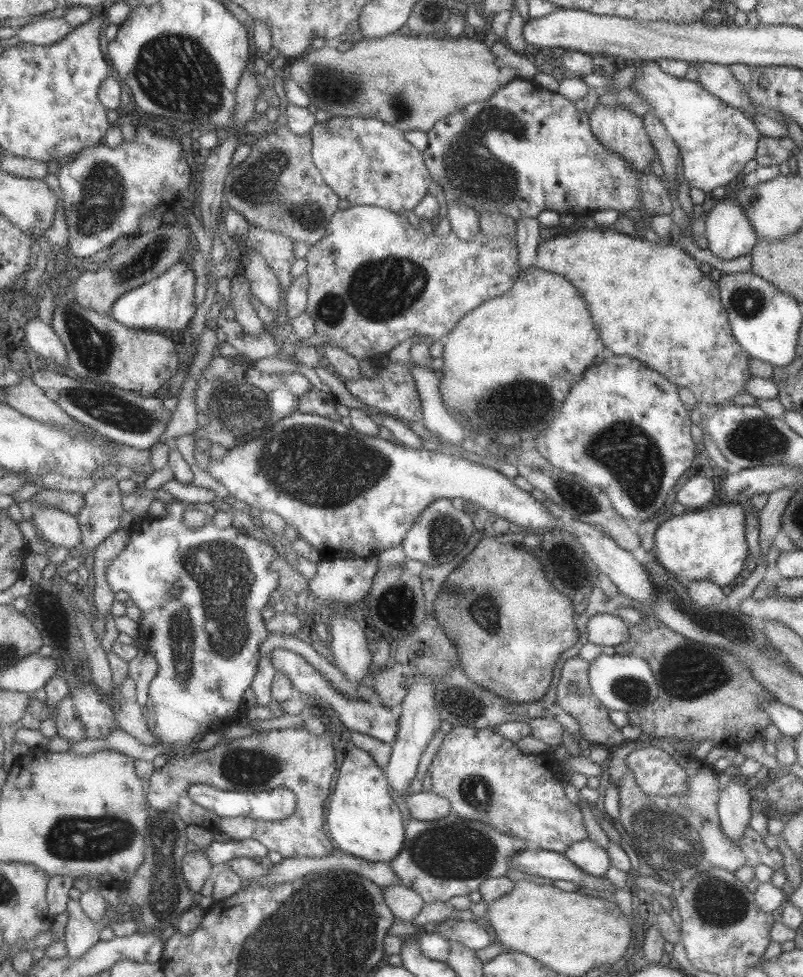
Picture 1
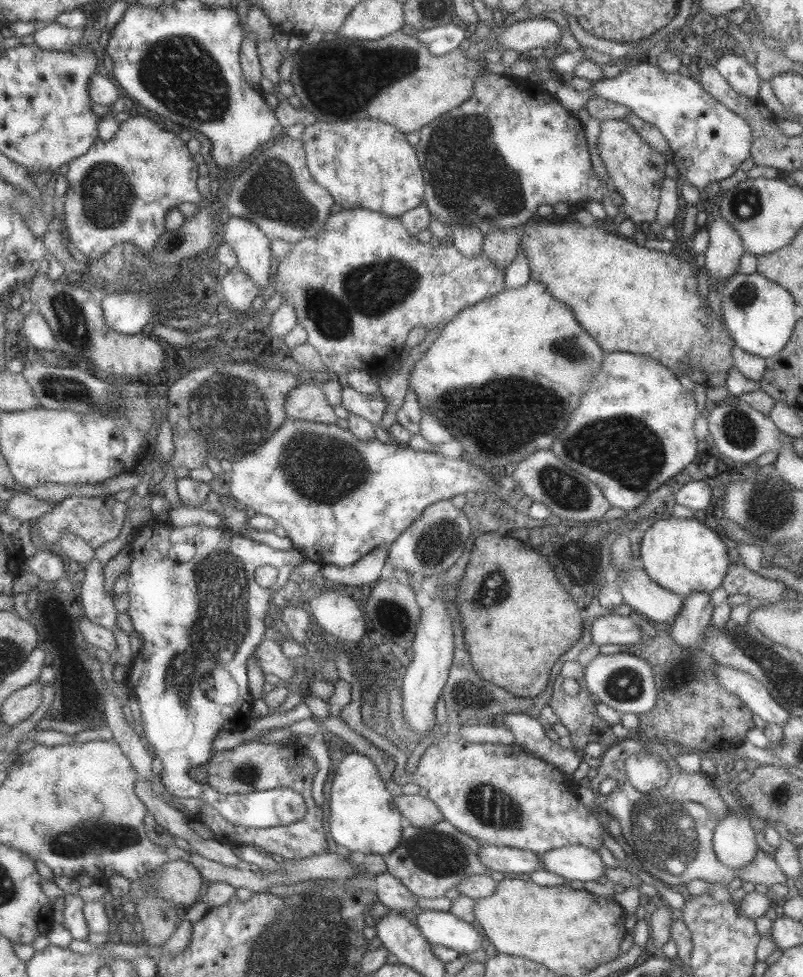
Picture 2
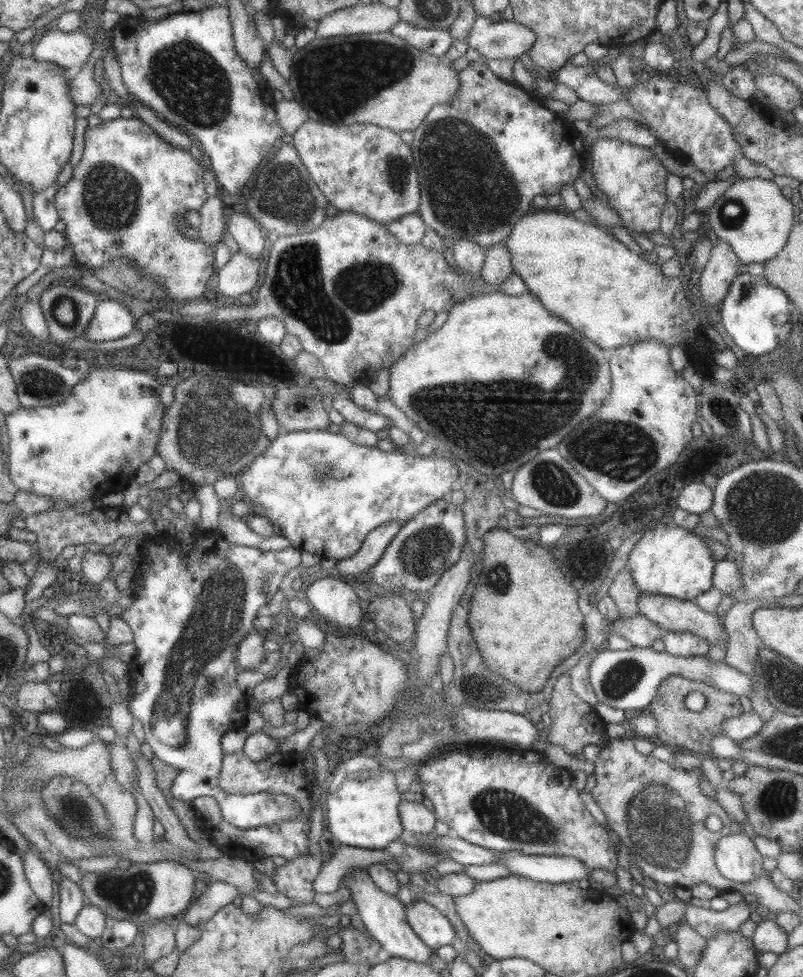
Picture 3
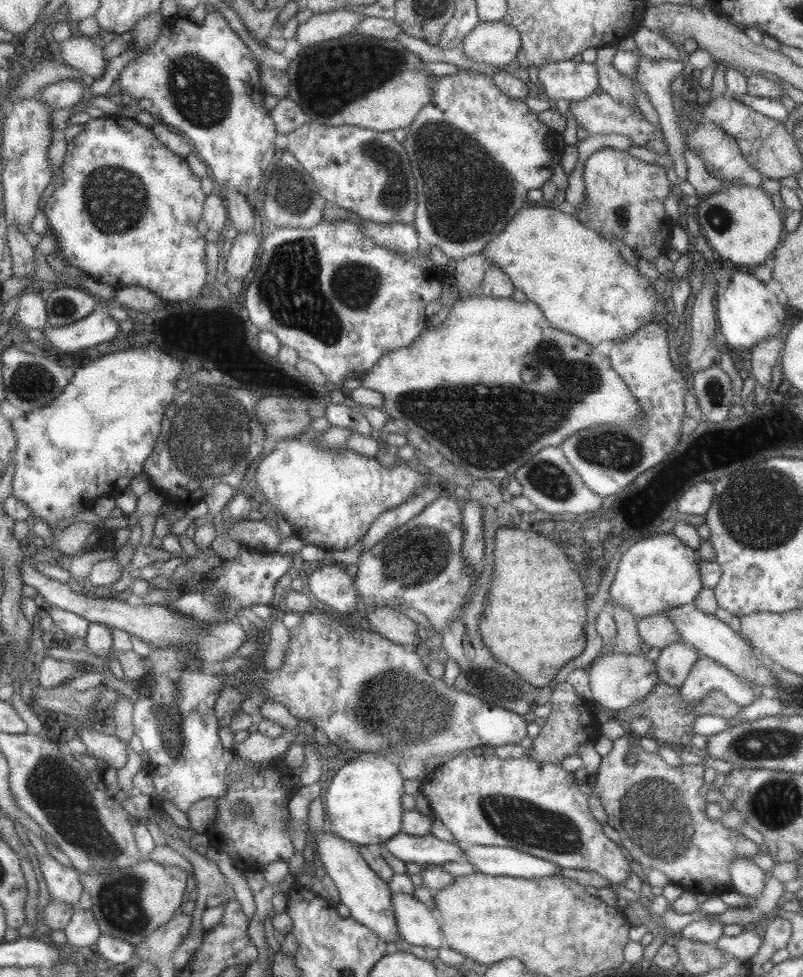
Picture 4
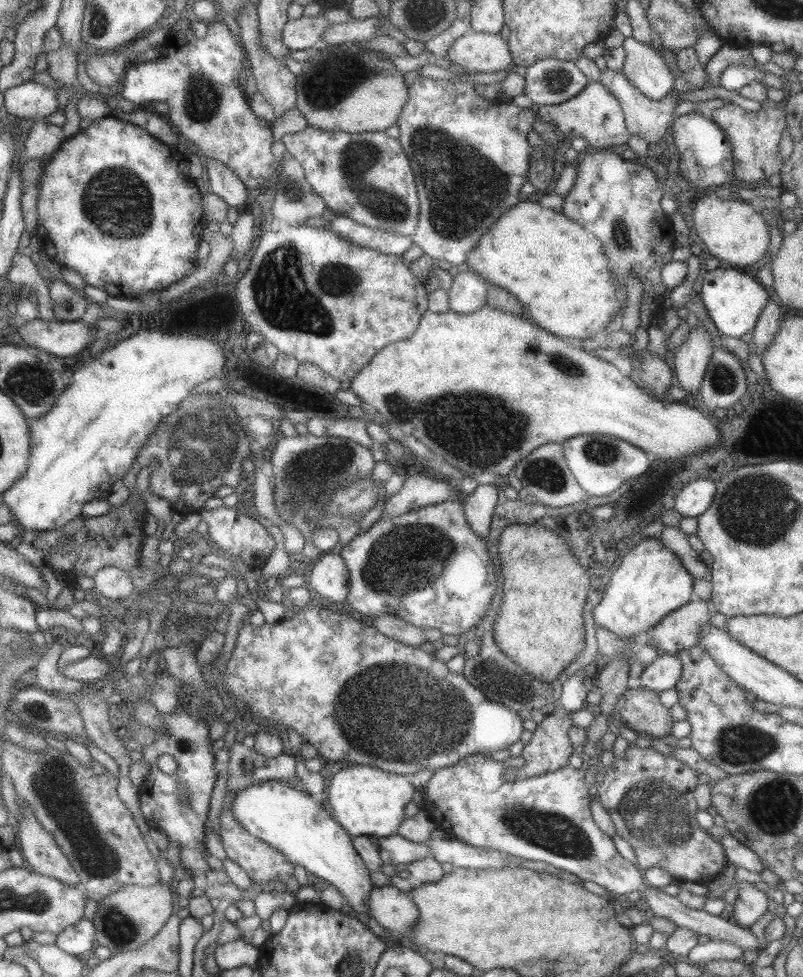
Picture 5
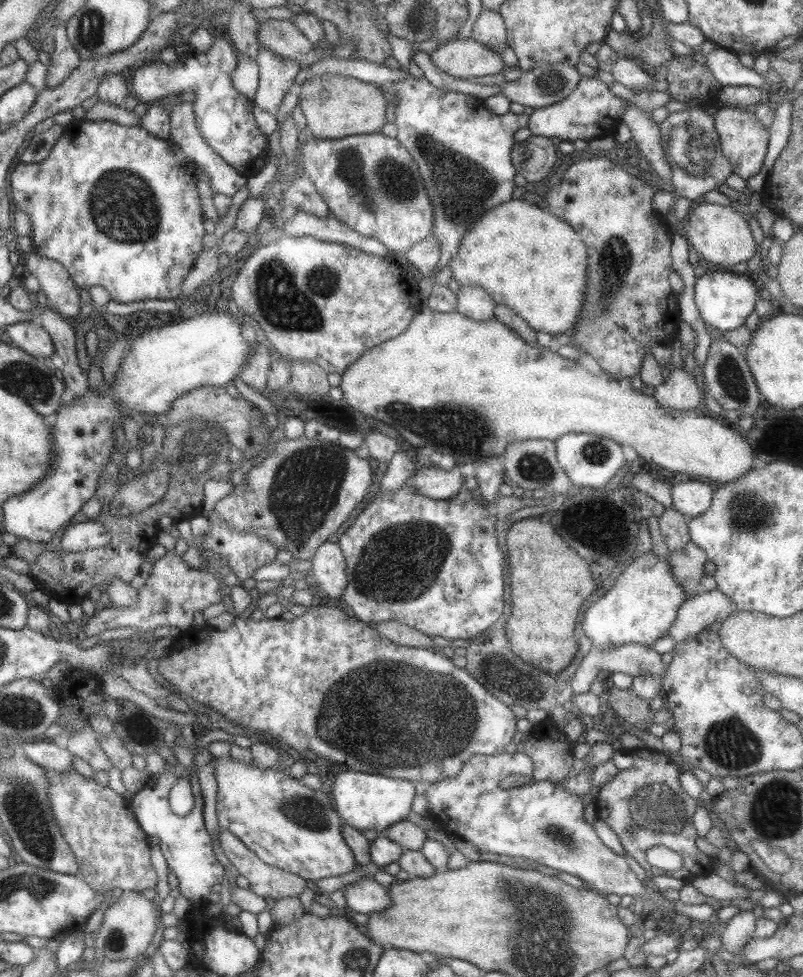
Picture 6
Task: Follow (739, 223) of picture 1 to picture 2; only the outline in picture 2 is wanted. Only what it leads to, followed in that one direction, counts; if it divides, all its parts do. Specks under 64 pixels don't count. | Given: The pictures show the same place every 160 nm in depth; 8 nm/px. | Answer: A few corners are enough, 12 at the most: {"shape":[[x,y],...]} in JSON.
{"shape":[[721,217],[707,229],[703,253],[711,283],[736,274],[745,249]]}

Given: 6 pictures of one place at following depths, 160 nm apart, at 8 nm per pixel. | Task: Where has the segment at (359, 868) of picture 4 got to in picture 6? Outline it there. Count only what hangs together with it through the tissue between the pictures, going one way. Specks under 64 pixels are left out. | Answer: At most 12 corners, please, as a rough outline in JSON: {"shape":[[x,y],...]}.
{"shape":[[213,760],[216,815],[259,860],[317,880],[356,863],[325,792]]}

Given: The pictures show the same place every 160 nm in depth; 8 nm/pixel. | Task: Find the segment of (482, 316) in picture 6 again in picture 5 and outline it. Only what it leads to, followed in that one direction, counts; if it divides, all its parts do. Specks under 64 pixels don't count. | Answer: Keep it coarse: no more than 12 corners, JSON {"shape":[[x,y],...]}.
{"shape":[[460,267],[448,289],[449,311],[486,304],[489,284]]}

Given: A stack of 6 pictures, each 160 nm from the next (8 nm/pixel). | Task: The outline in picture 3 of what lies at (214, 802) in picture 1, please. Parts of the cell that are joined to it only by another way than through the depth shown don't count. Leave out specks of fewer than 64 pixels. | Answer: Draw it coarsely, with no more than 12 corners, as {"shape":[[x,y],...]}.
{"shape":[[142,545],[128,711],[172,797],[243,830],[300,812],[218,785],[235,648],[301,550]]}

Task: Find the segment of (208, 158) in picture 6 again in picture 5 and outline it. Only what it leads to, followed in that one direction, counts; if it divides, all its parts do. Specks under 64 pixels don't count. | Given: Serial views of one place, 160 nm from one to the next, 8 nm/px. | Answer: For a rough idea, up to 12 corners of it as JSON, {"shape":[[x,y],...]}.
{"shape":[[205,158],[209,192],[231,209],[251,194],[229,168]]}

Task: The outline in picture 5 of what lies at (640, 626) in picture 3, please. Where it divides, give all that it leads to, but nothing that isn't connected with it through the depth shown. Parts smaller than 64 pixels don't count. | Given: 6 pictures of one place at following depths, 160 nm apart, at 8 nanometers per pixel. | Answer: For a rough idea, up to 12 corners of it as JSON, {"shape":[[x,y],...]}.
{"shape":[[707,601],[669,612],[647,636],[667,655],[697,645]]}

